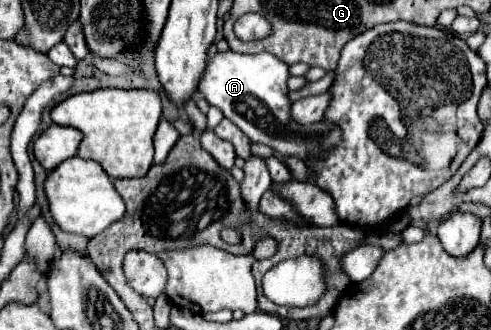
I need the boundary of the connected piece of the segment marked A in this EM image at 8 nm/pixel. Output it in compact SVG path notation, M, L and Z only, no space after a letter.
M226 51L216 53L212 59L208 59L206 71L198 83L198 91L210 105L218 107L226 119L236 123L250 137L250 141L272 147L280 157L318 157L318 153L326 153L328 149L338 145L340 129L330 123L312 123L308 127L292 123L286 87L288 77L288 65L272 53L242 55Z

